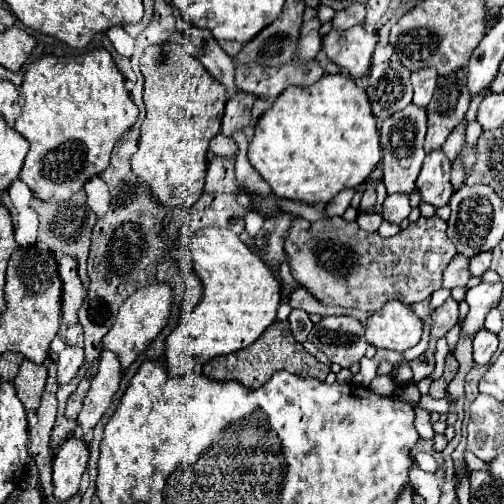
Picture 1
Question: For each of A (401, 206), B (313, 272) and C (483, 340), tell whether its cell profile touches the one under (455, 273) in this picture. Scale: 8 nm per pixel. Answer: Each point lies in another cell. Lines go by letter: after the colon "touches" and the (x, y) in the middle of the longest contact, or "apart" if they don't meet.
A: apart
B: touches (444, 269)
C: apart

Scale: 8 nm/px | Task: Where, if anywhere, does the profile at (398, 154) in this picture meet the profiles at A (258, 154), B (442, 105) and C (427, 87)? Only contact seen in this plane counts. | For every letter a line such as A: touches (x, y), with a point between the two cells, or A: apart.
A: touches (380, 145)
B: touches (425, 132)
C: touches (417, 106)

